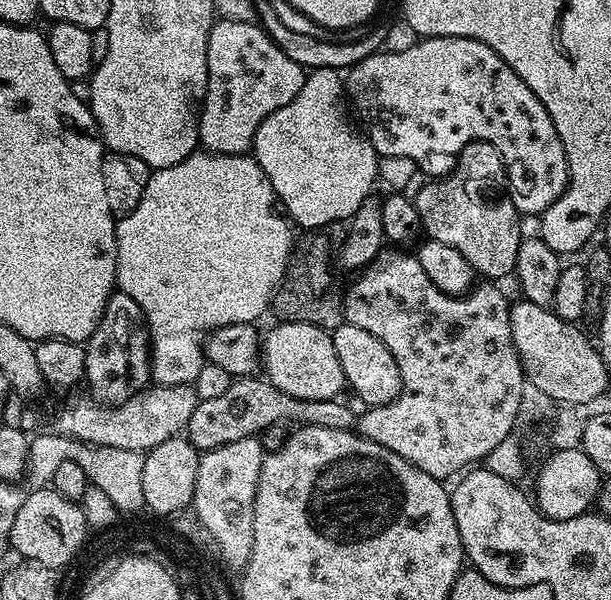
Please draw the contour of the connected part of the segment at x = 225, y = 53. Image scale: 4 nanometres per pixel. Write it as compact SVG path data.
M218 17L207 40L207 92L201 103L201 116L197 119L197 137L200 145L211 154L248 155L253 148L253 137L259 124L271 112L291 104L303 88L306 67L295 64L291 56L256 21L244 22L238 18Z

